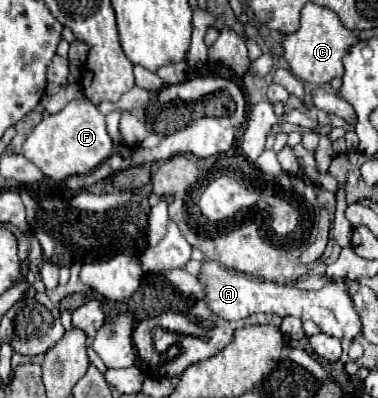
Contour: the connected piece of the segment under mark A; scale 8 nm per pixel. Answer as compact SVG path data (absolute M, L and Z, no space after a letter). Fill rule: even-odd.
M205 260L203 262L197 280L205 288L203 300L205 300L207 308L223 320L243 320L243 318L247 318L255 312L265 312L265 314L277 314L281 318L295 316L295 318L301 318L301 320L311 320L325 334L341 338L341 340L343 338L353 338L361 332L359 314L355 312L353 300L349 298L347 288L341 280L331 282L317 292L309 292L309 290L299 290L299 288L289 286L289 284L277 284L277 282L257 280L257 278L251 278L251 276L231 274L215 260Z

